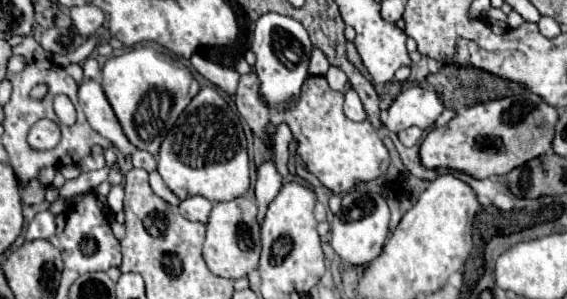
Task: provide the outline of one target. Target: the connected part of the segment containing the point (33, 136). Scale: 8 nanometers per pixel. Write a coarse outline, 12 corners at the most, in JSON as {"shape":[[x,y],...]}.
{"shape":[[41,119],[31,127],[27,143],[31,149],[57,146],[57,123]]}

